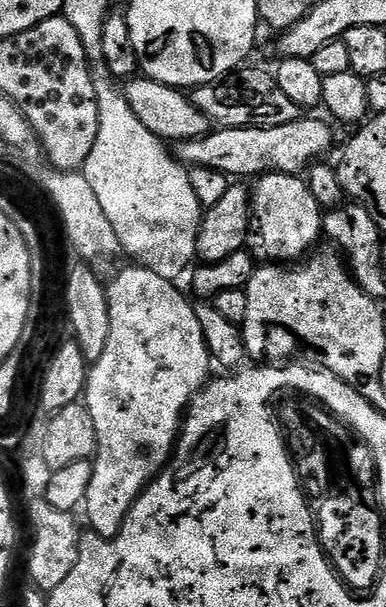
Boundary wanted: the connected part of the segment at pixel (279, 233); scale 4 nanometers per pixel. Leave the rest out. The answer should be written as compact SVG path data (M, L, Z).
M262 175L255 183L256 188L253 186L250 191L252 217L247 250L264 265L292 265L303 260L322 239L322 208L314 201L314 193L310 193L300 175Z

